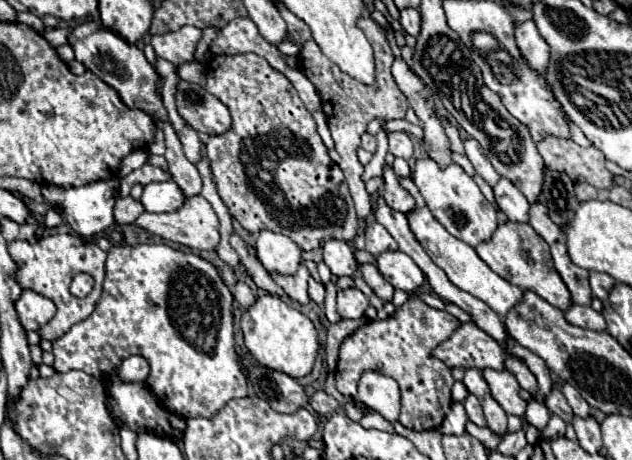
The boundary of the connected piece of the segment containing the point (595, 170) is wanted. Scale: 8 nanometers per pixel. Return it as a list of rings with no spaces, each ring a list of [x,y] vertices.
[[[545,135],[537,151],[551,169],[565,171],[575,183],[585,181],[597,189],[615,185],[615,175],[605,167],[605,155],[595,147],[579,147],[573,139]]]

